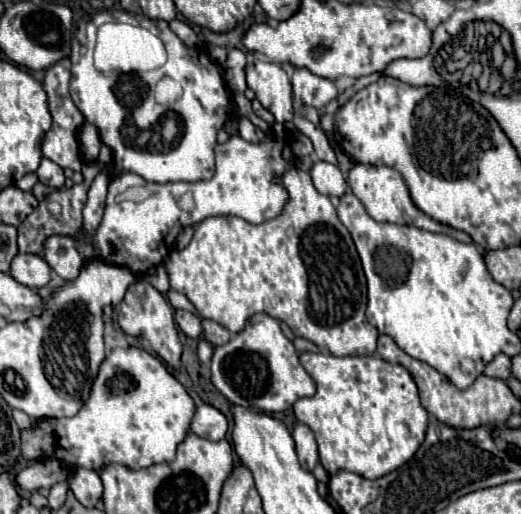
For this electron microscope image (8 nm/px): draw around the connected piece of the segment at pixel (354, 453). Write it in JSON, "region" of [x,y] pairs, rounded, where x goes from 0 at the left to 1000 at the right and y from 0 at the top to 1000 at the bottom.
{"region":[[[580,687],[576,691],[580,714],[595,726],[595,733],[607,741],[607,768],[583,772],[564,784],[568,815],[583,827],[591,827],[607,850],[614,901],[622,912],[637,924],[649,912],[664,912],[676,920],[687,920],[702,932],[726,932],[756,912],[764,912],[772,901],[779,901],[798,874],[806,870],[818,827],[821,827],[821,804],[806,788],[802,753],[772,710],[745,706],[729,695],[641,695],[633,687]]]}

